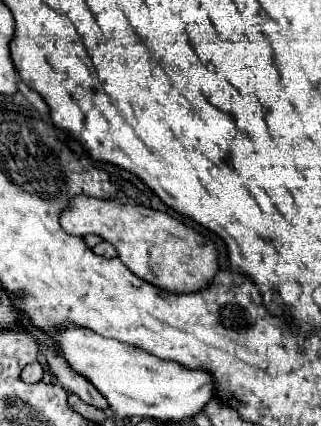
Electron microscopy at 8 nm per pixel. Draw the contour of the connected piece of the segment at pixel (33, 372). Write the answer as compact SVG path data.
M34 361L34 363L30 363L24 371L22 371L22 381L26 381L26 383L36 383L36 381L42 381L42 375L44 375L44 367L38 363L38 361Z

